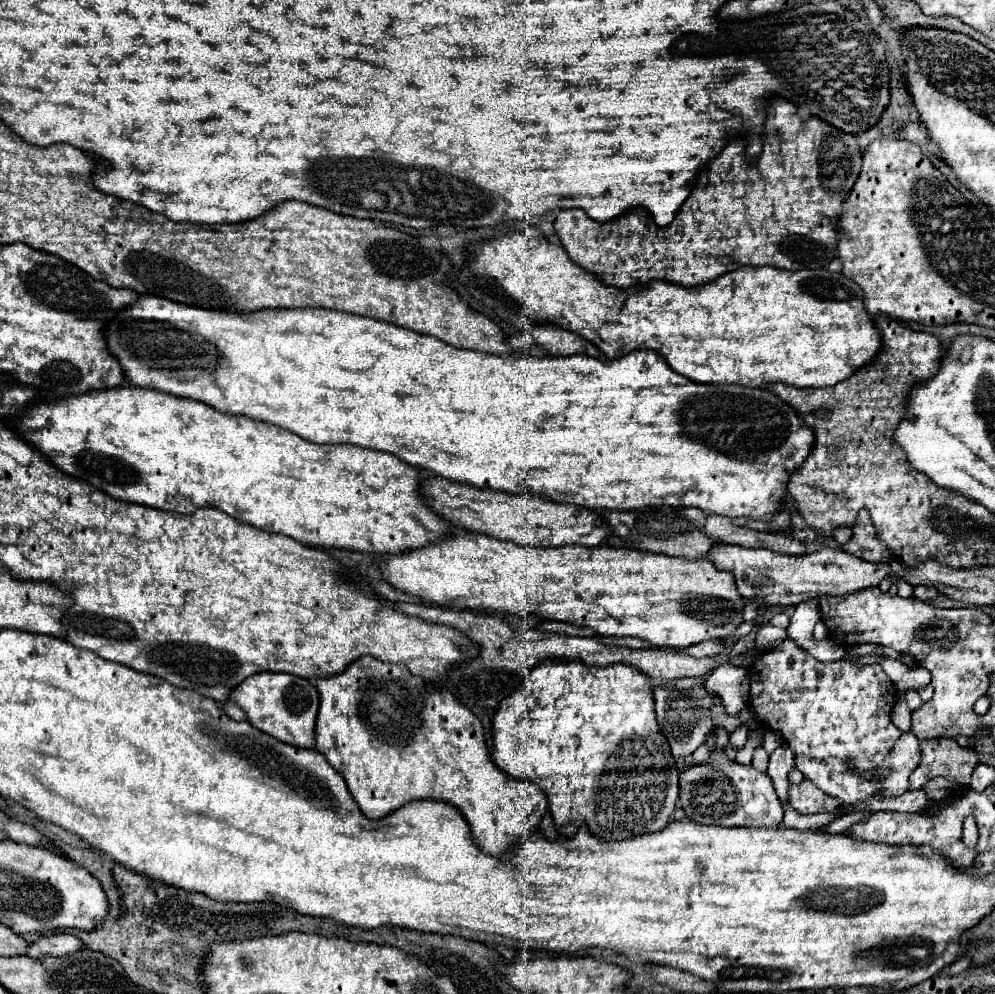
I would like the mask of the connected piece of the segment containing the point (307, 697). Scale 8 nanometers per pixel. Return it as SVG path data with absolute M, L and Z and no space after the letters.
M257 673L237 685L237 689L229 693L229 701L239 705L245 711L249 723L267 735L295 747L315 747L313 727L319 709L319 693L309 679L289 673Z

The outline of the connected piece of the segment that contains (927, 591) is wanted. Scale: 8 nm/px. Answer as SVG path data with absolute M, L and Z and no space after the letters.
M919 585L919 587L915 587L913 595L915 595L917 599L921 599L921 601L933 601L933 599L941 597L941 593L939 593L937 589L933 589L933 587L925 587L925 585Z

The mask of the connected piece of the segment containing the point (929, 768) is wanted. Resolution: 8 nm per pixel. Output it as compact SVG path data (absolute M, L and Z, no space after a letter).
M923 739L919 743L921 763L911 773L909 789L923 787L929 779L945 777L949 781L969 781L973 767L979 763L971 749L963 749L955 739Z

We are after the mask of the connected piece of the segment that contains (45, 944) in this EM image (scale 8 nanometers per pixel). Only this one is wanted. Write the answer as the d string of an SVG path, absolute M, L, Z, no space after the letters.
M59 933L59 935L51 935L51 937L41 937L37 943L31 943L27 955L29 957L65 957L69 953L81 951L85 945L81 945L81 939L77 939L75 935L67 935L67 933Z

